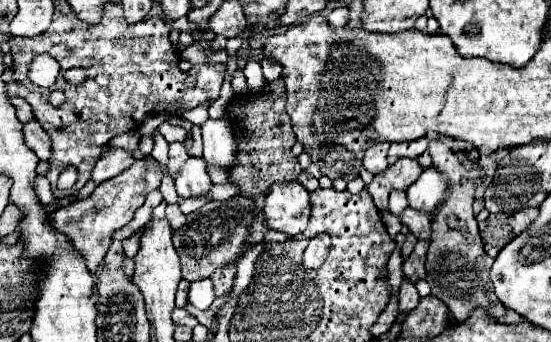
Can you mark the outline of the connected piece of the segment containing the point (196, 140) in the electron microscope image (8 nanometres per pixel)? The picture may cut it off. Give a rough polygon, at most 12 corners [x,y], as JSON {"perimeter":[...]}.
{"perimeter":[[199,125],[191,129],[190,156],[202,157],[203,141]]}

